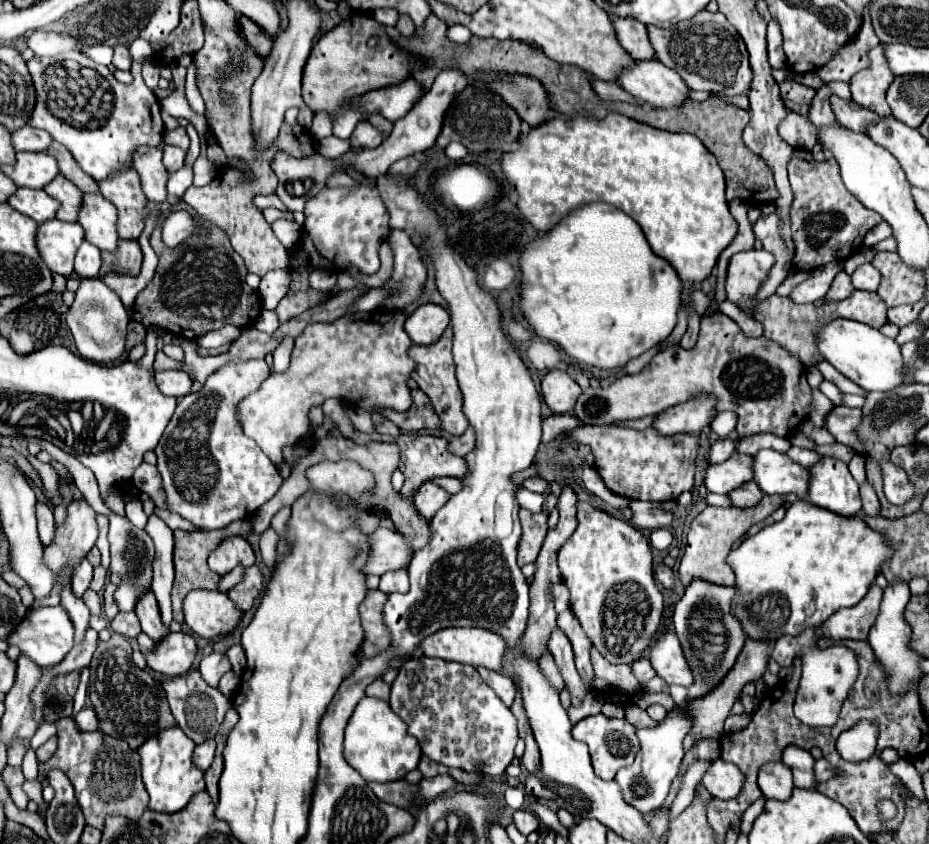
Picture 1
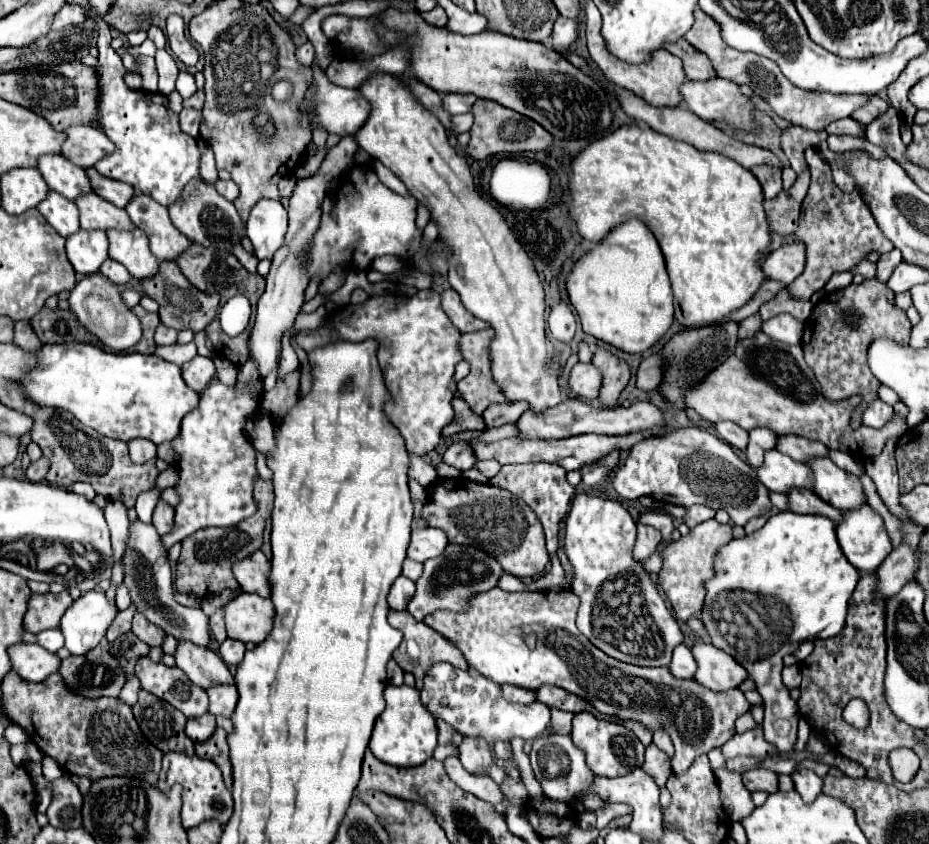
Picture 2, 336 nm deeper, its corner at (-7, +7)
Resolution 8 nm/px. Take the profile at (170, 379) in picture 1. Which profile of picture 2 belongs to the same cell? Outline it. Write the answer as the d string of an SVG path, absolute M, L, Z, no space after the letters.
M195 356L193 360L185 362L181 366L181 374L183 374L183 380L185 384L195 390L195 392L203 392L209 382L213 380L215 376L215 364L211 358L205 358L205 356Z

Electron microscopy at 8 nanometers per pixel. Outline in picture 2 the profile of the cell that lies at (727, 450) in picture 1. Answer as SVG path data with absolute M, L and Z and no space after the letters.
M755 428L749 432L749 444L745 448L745 458L747 462L757 468L763 464L763 454L765 450L775 448L777 436L771 430L763 430L763 428Z

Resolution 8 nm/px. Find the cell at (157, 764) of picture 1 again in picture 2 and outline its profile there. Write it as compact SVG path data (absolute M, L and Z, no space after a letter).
M169 752L163 756L167 764L167 780L159 780L159 786L163 792L167 792L173 784L183 786L183 806L181 806L181 820L183 828L193 828L205 820L219 820L221 824L227 824L231 812L233 812L233 798L231 792L225 788L221 770L215 762L209 762L207 758L201 758L197 754L181 754L181 752Z

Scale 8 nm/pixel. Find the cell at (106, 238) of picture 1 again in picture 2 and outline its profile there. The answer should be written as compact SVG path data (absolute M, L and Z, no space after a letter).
M139 228L131 232L107 230L107 238L109 238L109 258L121 262L133 278L141 280L157 274L159 262L149 252L149 242Z

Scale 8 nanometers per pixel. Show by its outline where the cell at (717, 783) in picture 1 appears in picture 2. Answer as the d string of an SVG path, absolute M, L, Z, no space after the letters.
M755 768L743 774L743 786L749 792L755 790L763 790L763 792L777 792L777 774L771 770L763 770L763 768Z

